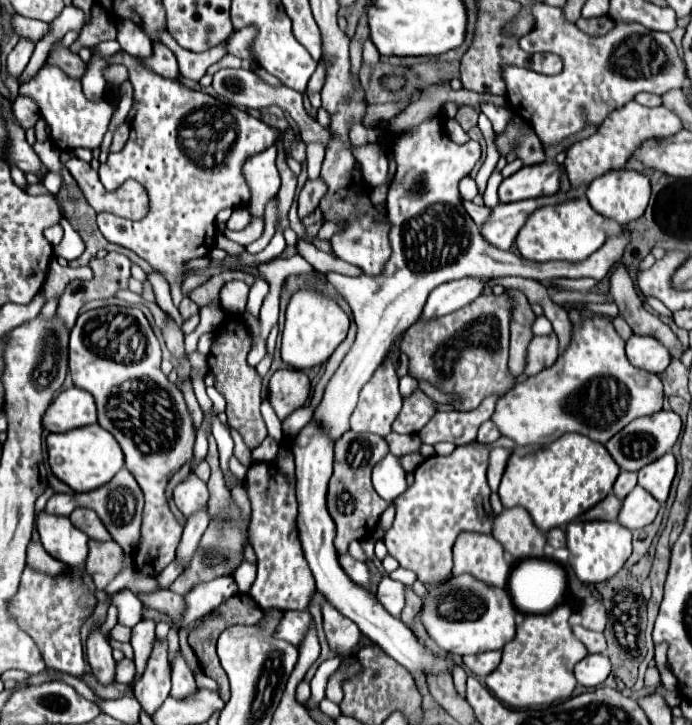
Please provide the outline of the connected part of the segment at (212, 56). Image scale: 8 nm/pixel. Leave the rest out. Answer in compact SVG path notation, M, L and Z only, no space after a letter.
M159 29L159 31L157 31L157 39L159 39L163 45L167 45L167 47L173 51L173 55L177 57L181 77L183 77L183 79L191 79L191 81L199 81L211 65L215 65L217 61L221 61L221 59L227 55L227 51L225 51L227 39L221 41L217 47L211 47L209 51L203 51L203 53L193 53L193 51L189 51L189 49L183 49L183 47L169 35L167 29Z

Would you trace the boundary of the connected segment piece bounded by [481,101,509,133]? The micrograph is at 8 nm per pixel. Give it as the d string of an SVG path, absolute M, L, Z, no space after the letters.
M487 101L487 103L481 103L481 111L483 111L483 113L489 117L489 121L493 123L495 133L505 131L505 125L507 125L507 121L509 121L509 111L507 111L505 107L499 107L499 105Z

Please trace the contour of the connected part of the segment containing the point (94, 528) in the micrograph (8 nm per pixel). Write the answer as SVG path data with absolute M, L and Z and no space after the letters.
M77 507L71 515L69 515L71 523L77 525L83 533L89 535L89 539L97 539L97 541L111 541L109 531L105 529L105 525L101 523L101 519L97 517L97 513L93 509L85 509L85 507Z

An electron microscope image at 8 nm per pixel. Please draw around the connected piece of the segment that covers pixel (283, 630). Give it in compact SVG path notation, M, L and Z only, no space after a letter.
M285 611L275 629L275 639L283 639L299 649L311 627L311 621L313 619L309 611Z

